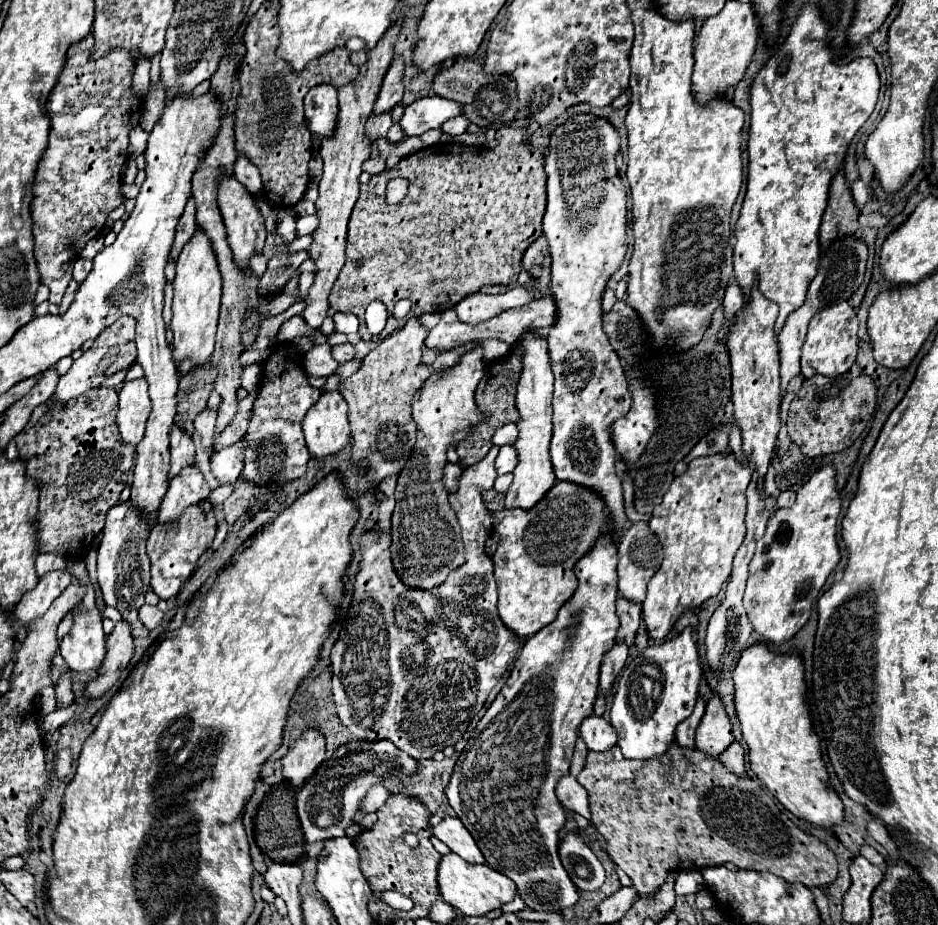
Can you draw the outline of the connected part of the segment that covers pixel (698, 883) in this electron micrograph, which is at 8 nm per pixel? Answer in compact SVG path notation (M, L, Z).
M679 871L675 881L677 895L691 895L703 887L703 875L699 871Z

